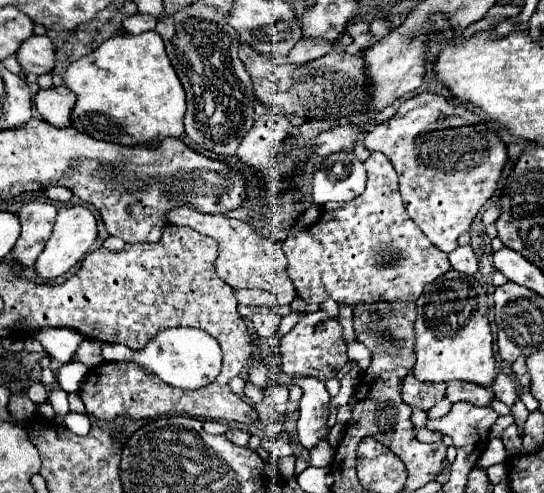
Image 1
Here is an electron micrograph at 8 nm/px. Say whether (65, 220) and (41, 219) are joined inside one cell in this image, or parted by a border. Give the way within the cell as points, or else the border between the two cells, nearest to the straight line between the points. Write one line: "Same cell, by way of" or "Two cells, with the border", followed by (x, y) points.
Two cells, with the border (33, 267), (36, 259), (45, 249), (47, 240), (51, 237), (58, 210)

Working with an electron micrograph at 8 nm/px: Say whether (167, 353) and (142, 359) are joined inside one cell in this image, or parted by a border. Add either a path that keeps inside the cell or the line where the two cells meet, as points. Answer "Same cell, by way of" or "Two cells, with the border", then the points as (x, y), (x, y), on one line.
Same cell, by way of (154, 361)

